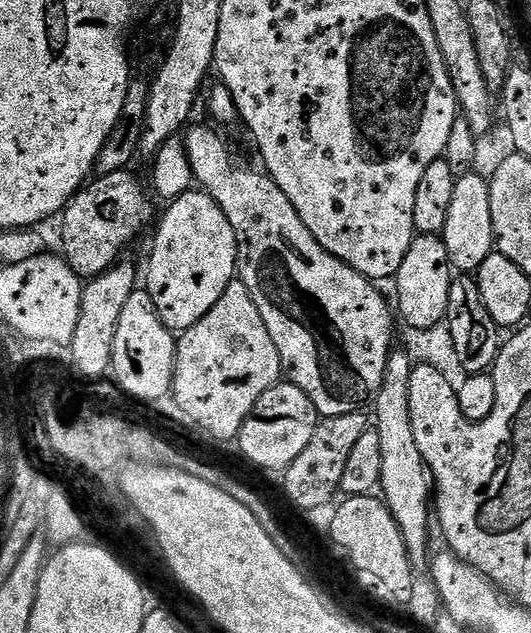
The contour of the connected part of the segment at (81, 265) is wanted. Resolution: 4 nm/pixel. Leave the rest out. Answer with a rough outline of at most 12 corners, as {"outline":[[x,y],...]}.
{"outline":[[130,170],[78,189],[61,213],[60,252],[101,276],[150,220]]}

